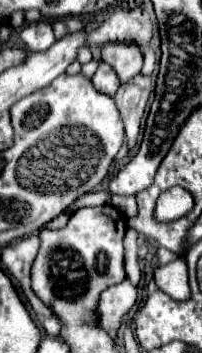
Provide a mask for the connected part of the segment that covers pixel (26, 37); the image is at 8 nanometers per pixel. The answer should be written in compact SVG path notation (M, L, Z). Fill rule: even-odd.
M41 19L37 23L25 25L21 29L21 41L29 47L29 51L47 51L55 43L51 23Z

